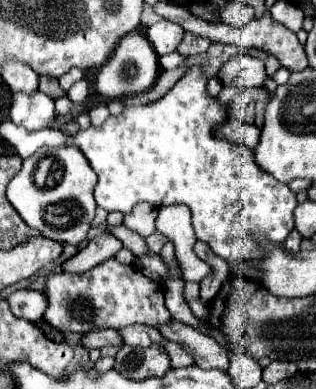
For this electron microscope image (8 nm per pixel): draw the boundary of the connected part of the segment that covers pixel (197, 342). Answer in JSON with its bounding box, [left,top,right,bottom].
[158,318,230,372]

